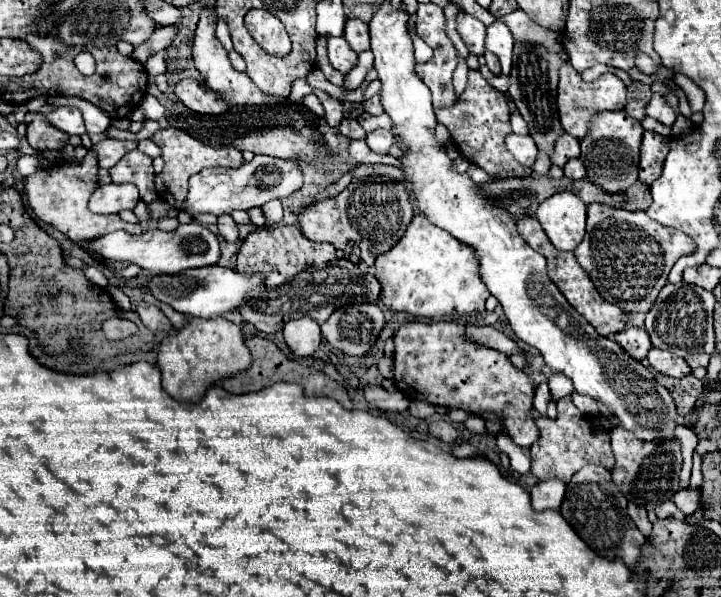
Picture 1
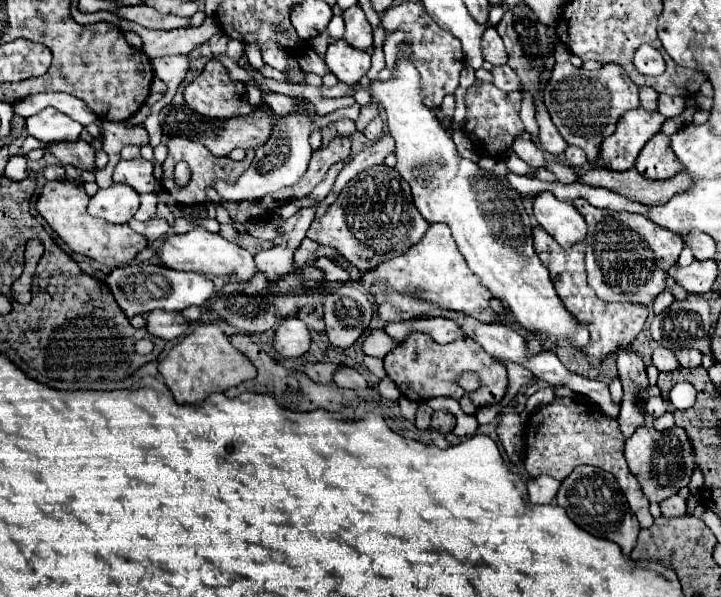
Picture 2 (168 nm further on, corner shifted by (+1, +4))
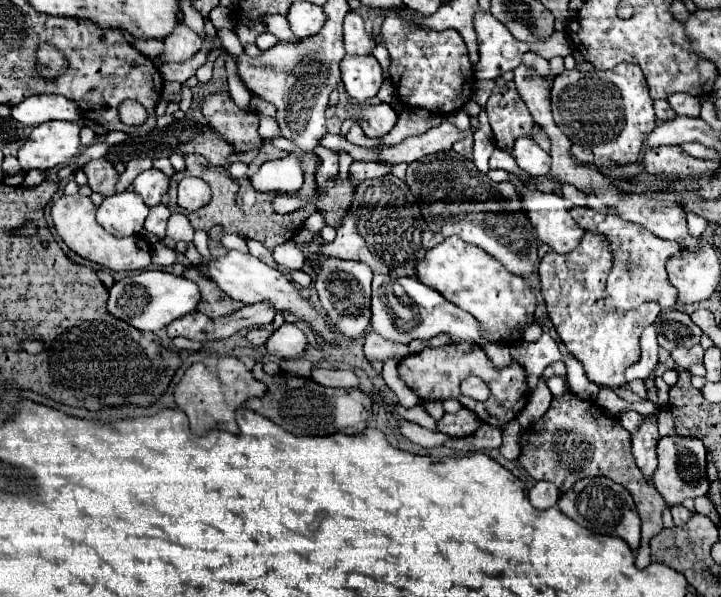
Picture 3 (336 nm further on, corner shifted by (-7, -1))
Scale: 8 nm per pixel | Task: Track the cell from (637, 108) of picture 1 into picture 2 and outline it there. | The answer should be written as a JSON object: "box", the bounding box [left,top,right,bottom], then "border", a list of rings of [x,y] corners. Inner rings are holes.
{"box":[640,87,658,111],"border":[[[642,87],[640,89],[640,103],[642,103],[642,109],[646,109],[646,111],[656,109],[658,107],[658,93],[654,89]]]}

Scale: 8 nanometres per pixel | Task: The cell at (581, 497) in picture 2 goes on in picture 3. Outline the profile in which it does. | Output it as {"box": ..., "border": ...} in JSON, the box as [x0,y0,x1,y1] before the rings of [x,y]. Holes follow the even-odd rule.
{"box":[558,476,642,552],"border":[[[596,476],[596,478],[578,480],[568,492],[564,492],[560,496],[558,508],[566,516],[570,516],[574,522],[578,522],[580,526],[584,526],[596,534],[622,538],[632,548],[632,552],[636,552],[640,546],[640,524],[642,522],[640,522],[640,516],[636,512],[634,500],[624,486],[620,486],[608,478]]]}

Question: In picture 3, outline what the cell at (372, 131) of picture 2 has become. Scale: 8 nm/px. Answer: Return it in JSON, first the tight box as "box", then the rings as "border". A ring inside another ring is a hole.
{"box":[352,104,398,138],"border":[[[390,104],[370,106],[366,110],[358,110],[352,116],[364,118],[364,122],[360,126],[362,126],[362,130],[368,138],[382,138],[384,134],[388,134],[394,128],[394,124],[398,120],[398,116],[396,116],[396,112],[392,110]]]}

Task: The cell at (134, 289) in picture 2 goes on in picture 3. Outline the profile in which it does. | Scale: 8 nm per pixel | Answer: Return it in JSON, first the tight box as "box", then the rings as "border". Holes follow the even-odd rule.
{"box":[108,270,202,332],"border":[[[140,270],[136,274],[130,274],[118,280],[110,288],[108,310],[116,318],[122,318],[124,322],[128,322],[130,326],[142,332],[158,332],[160,328],[168,326],[176,318],[194,312],[200,300],[202,300],[202,294],[192,280],[162,272],[162,270]]]}

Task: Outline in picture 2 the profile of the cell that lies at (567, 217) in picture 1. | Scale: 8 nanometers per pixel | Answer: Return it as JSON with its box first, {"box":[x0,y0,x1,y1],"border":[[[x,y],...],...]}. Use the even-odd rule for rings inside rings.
{"box":[532,193,586,247],"border":[[[538,193],[532,207],[538,225],[562,247],[570,247],[586,237],[586,221],[572,203],[558,201],[552,193]]]}

